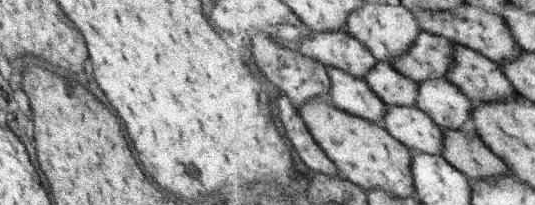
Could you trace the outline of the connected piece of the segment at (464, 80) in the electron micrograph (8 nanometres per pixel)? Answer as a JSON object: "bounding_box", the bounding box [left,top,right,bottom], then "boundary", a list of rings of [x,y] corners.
{"bounding_box":[448,42,517,103],"boundary":[[[454,42],[455,64],[449,69],[448,79],[459,86],[476,103],[508,101],[517,95],[513,81],[505,74],[504,67],[483,52]]]}

